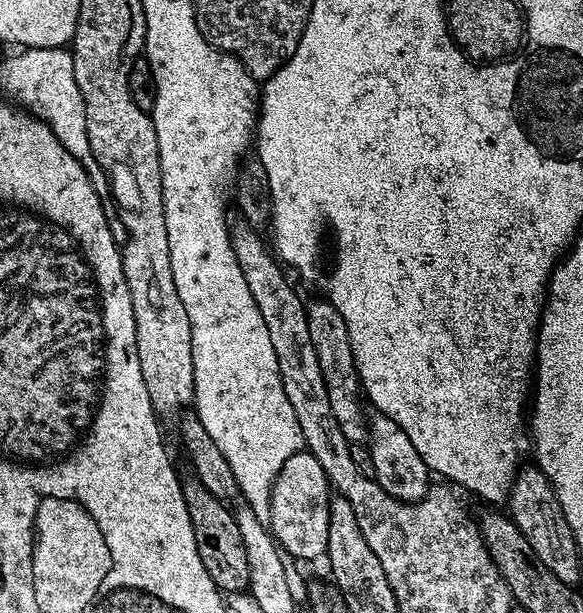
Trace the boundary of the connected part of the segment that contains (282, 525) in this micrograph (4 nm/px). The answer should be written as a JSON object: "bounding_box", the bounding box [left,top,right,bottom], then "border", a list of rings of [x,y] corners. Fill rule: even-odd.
{"bounding_box":[266,450,330,560],"border":[[[303,450],[288,458],[271,484],[266,511],[268,530],[287,557],[314,560],[325,555],[329,497],[330,481],[314,455]]]}

